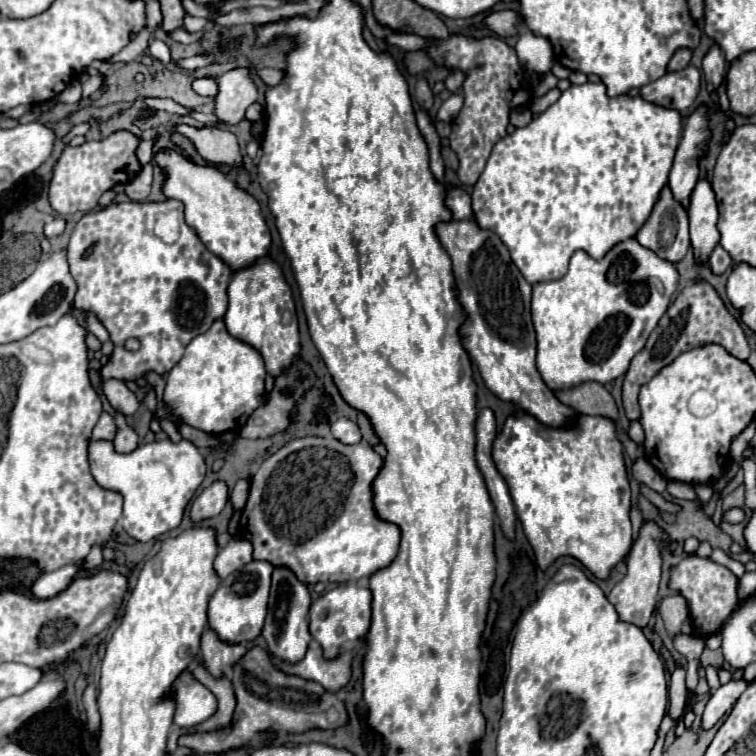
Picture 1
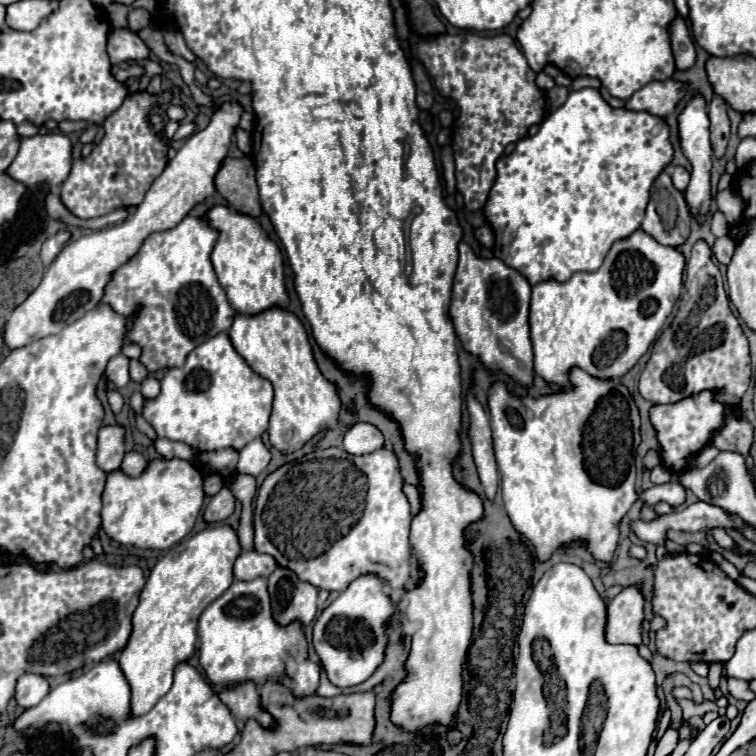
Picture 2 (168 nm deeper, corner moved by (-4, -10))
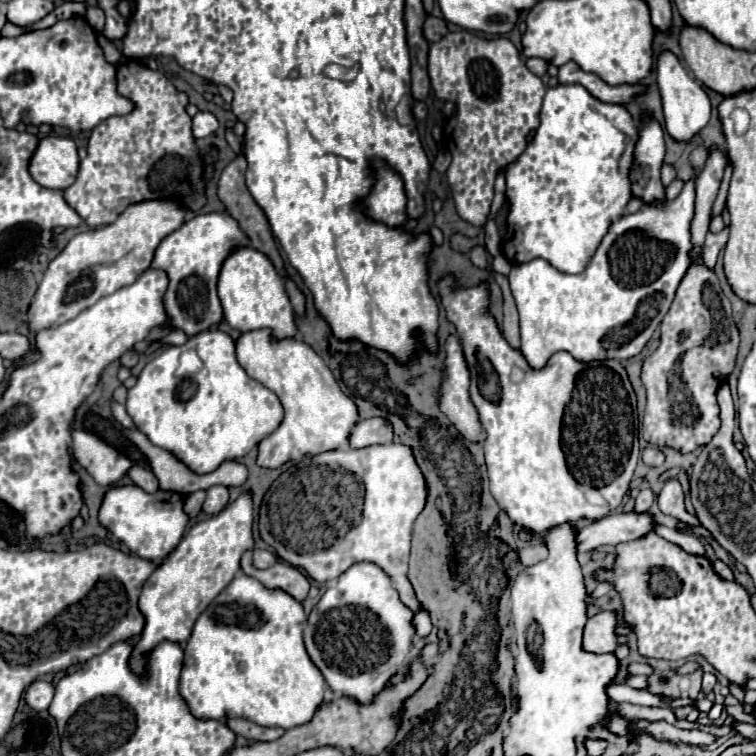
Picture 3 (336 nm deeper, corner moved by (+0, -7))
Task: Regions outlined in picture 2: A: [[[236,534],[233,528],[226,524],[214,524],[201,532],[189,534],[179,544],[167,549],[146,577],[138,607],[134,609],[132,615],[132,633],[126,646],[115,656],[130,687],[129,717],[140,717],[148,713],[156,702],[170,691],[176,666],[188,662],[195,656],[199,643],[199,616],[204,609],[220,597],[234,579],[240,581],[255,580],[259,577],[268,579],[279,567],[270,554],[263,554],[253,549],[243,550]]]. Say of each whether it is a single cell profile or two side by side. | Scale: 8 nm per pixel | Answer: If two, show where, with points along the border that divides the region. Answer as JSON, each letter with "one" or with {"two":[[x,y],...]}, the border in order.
{"A":{"two":[[242,549],[232,565],[232,576],[234,578]]}}

